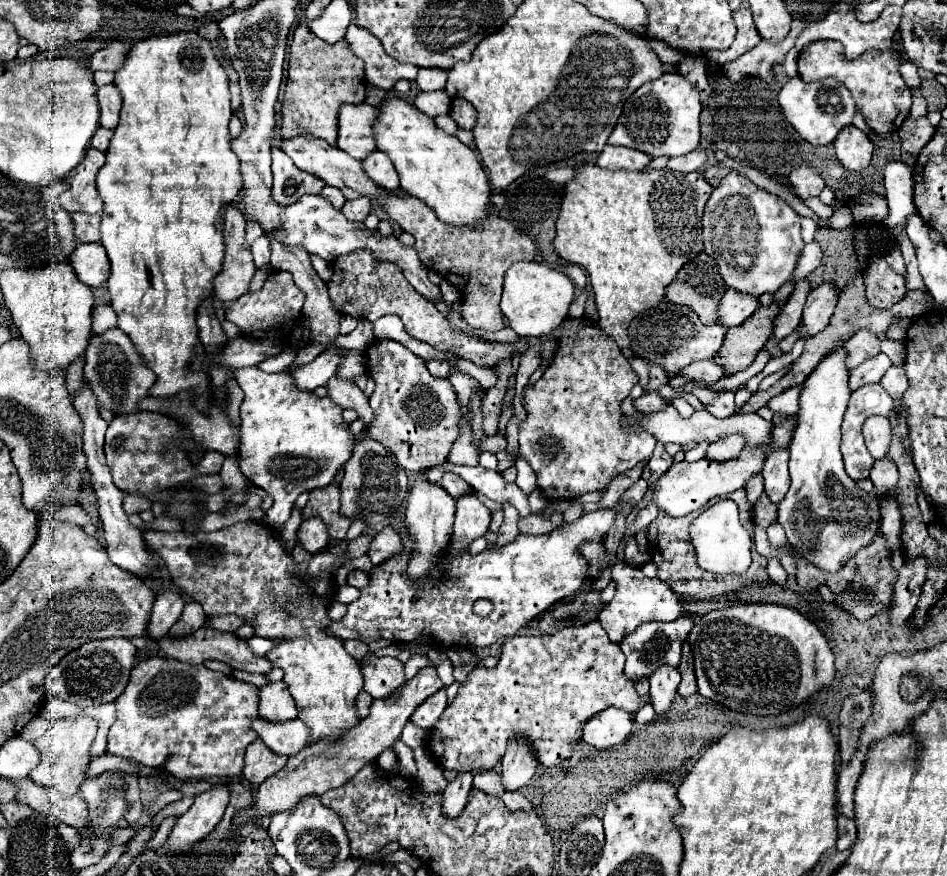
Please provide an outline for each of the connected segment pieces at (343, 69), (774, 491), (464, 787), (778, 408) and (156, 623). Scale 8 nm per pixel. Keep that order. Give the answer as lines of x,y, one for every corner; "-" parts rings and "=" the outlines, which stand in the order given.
307,22
299,24
293,32
293,42
291,42
291,58
289,58
289,78
285,84
285,96
283,96
283,110
281,110
281,138
291,138
291,136
305,136
311,134
315,138
325,140
327,144
337,148
337,114
339,114
339,104
363,104
365,102
365,70
363,70
363,60
357,58
347,42
339,44
327,44
319,40
311,30
307,28
=
779,450
779,452
772,452
763,465
765,492
767,492
769,500
775,504
779,504
789,490
787,460
789,460
789,452
=
459,772
457,778
449,782
449,786
443,790
443,814
447,818
461,816
463,808
467,806
471,780
473,780
471,772
=
803,384
789,388
789,392
783,392
779,396
773,396
773,400
767,404
773,412
783,414
783,416
791,416
799,412
799,392
803,390
=
165,590
163,594
159,594
153,604
147,636
153,638
155,642
161,640
169,632
169,628
177,622
177,618
181,616
183,606
185,606
185,602
181,600
181,596
177,592

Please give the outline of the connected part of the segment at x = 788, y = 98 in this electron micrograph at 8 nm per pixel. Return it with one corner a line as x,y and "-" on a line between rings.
795,76
781,88
779,104
789,124
801,134
803,140
807,140
813,146
831,144
845,126
853,124
853,116
857,112
857,104
851,92
835,78
825,78
807,84
799,76

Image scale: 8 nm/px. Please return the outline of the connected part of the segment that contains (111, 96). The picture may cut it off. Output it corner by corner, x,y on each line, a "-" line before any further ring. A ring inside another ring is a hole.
113,84
101,86
97,92
99,98
99,110
101,110
101,118
99,124
103,128
115,128
115,124
119,124
119,112
123,106
123,98
119,96
119,90

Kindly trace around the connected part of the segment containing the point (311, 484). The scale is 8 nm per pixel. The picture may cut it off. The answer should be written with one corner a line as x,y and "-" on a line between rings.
251,366
251,368
241,368
235,372
235,378
241,386
241,390
245,392
245,400
241,402
241,446
239,446
239,464
241,464
241,472
243,476
257,488
263,488
273,500
275,500
275,508
271,508
271,528
279,530
287,520
289,520
289,514
293,510
293,502
295,498
301,494
301,492
311,492
315,488
325,488
333,482
335,474
339,468
345,466
345,462
351,458
351,452
355,448
355,442
357,442
357,436
353,436
349,432
349,424
343,420
343,408
339,404
335,404
333,400
329,400
327,396
325,398
317,398
315,394
311,392
303,392
299,388
295,388
295,382
293,382
293,376
289,372
279,372
279,374
267,374
267,372
261,372
259,368

